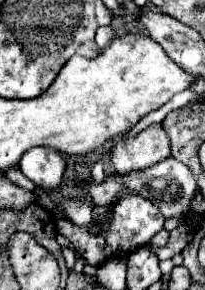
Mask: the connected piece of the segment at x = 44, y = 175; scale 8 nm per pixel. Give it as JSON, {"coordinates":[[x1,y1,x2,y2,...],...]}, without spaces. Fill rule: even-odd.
{"coordinates":[[33,147,29,149,21,163,19,163,23,175,31,179,39,189,45,193,59,191,63,183,63,171,65,161,59,151,51,151,49,147]]}

